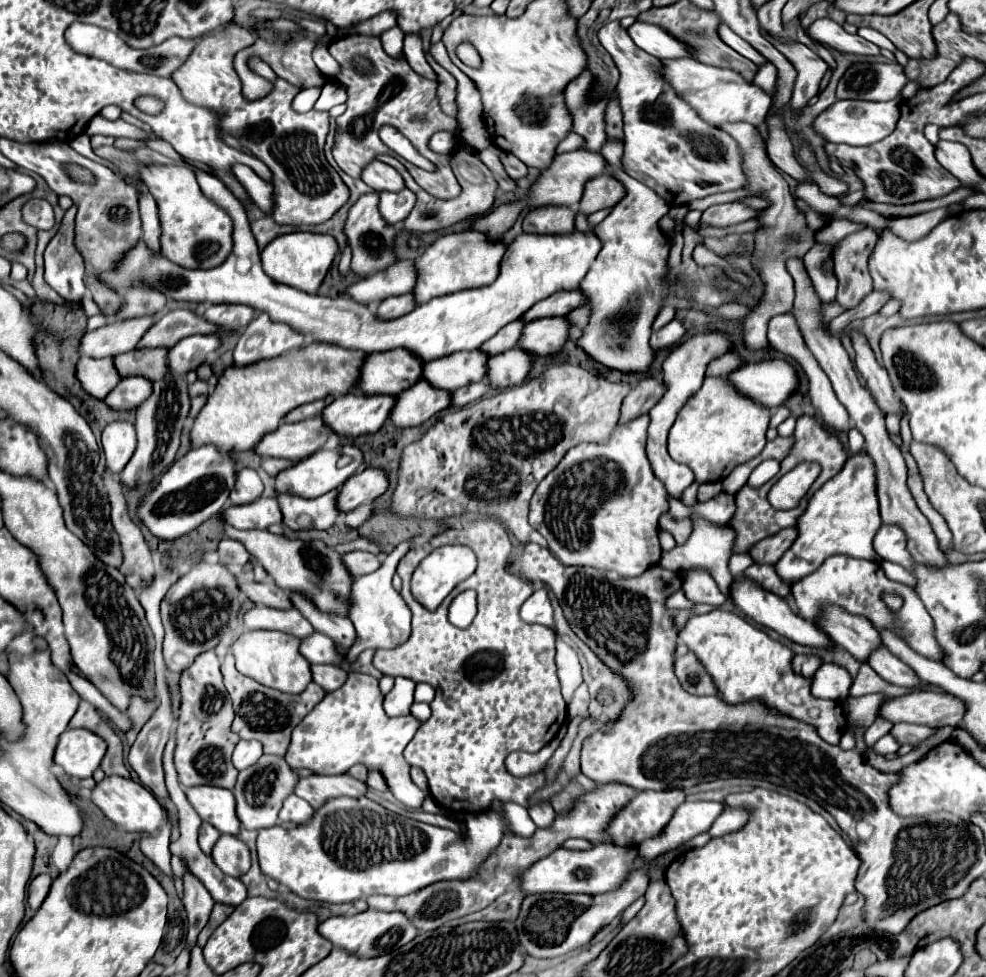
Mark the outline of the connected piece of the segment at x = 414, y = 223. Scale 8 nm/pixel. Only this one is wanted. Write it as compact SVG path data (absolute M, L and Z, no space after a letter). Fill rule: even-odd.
M459 143L455 153L455 157L451 159L451 167L453 167L453 173L461 185L461 195L455 197L455 199L449 199L449 201L443 201L443 199L435 199L431 197L427 191L423 191L415 181L413 177L409 175L409 171L395 159L395 157L389 157L389 155L377 155L379 161L395 167L405 185L417 195L417 205L413 207L413 211L401 221L401 229L405 231L413 231L413 233L431 233L431 231L439 231L439 229L447 229L455 223L461 223L465 219L471 219L471 217L481 217L483 213L489 213L491 207L493 207L493 201L495 201L495 191L497 191L497 181L493 177L493 173L479 161L479 157L475 155L475 149L465 145L465 143Z

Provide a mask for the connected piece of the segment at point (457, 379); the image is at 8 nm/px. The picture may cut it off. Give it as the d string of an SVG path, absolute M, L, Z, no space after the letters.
M481 349L451 353L447 357L425 363L423 379L439 389L455 391L459 387L481 381L487 375L487 361L489 355L485 355Z

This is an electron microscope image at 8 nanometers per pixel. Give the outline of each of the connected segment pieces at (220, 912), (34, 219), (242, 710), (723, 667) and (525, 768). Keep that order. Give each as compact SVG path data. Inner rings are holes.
M215 903L215 907L213 907L213 913L211 913L211 919L209 919L209 923L205 925L205 929L201 931L201 935L199 935L199 941L197 941L197 945L199 947L205 947L205 943L207 943L207 939L211 937L211 933L213 933L213 929L217 927L217 925L221 925L229 915L233 913L233 907L231 905L223 905L223 903Z
M31 199L23 207L23 221L37 227L37 229L43 229L43 231L49 231L55 227L53 209L45 199Z
M231 653L225 655L223 665L221 665L221 673L223 673L223 683L231 695L233 709L235 709L235 721L233 721L231 729L241 739L259 741L263 745L263 753L267 753L267 755L283 757L287 753L293 727L299 725L301 719L325 697L325 691L315 683L309 683L307 689L299 695L287 695L283 691L275 691L271 687L265 687L265 685L257 683L255 679L241 675L235 669L235 659Z
M715 609L707 615L693 615L687 627L679 633L679 641L683 641L701 659L713 677L723 701L735 705L749 699L761 699L793 719L815 725L823 741L831 745L839 743L845 731L845 715L841 703L813 697L811 679L797 675L791 669L793 651L781 641L771 639L763 629L747 623L743 617L731 611Z
M563 727L563 729L557 733L557 737L551 739L549 745L545 745L545 747L543 747L539 753L535 753L535 755L525 755L523 751L511 753L511 755L507 757L507 761L505 761L507 771L513 773L515 777L525 777L525 775L531 775L531 773L541 771L541 769L547 765L547 761L553 757L553 753L555 753L555 749L559 747L559 743L561 743L561 739L565 737L565 733L567 733L567 727Z

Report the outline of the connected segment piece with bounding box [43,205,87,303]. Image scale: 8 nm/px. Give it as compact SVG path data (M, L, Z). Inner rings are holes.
M75 205L65 211L59 231L45 249L44 278L65 301L79 303L85 293L85 263L75 247Z

